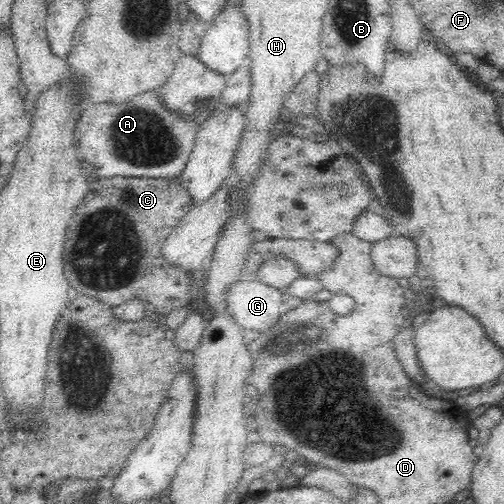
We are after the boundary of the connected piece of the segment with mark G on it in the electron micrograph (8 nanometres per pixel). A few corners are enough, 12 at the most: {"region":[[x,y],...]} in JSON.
{"region":[[248,277],[228,288],[229,314],[259,334],[282,316],[284,291]]}

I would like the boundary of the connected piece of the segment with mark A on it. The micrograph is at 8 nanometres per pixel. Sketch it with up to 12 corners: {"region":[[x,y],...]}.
{"region":[[154,92],[85,106],[89,176],[180,178],[196,121]]}

